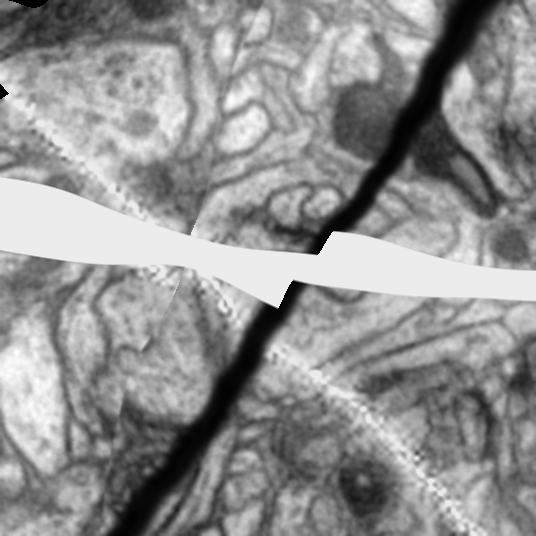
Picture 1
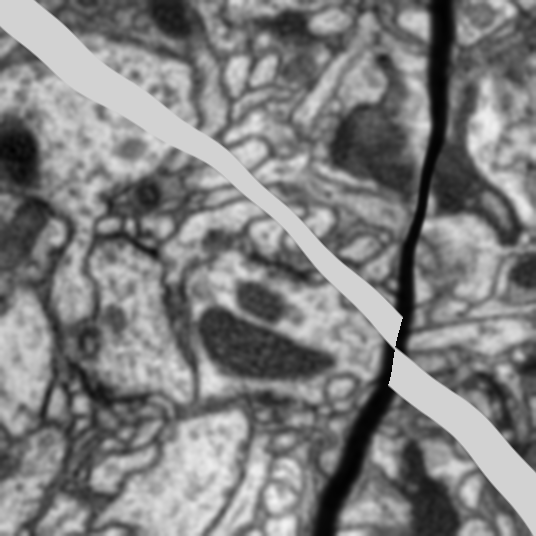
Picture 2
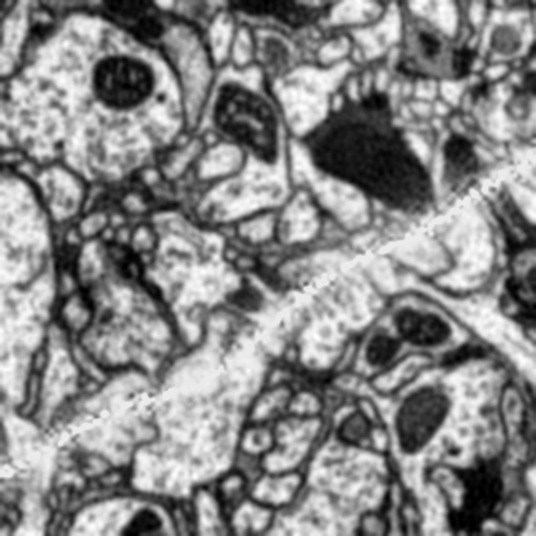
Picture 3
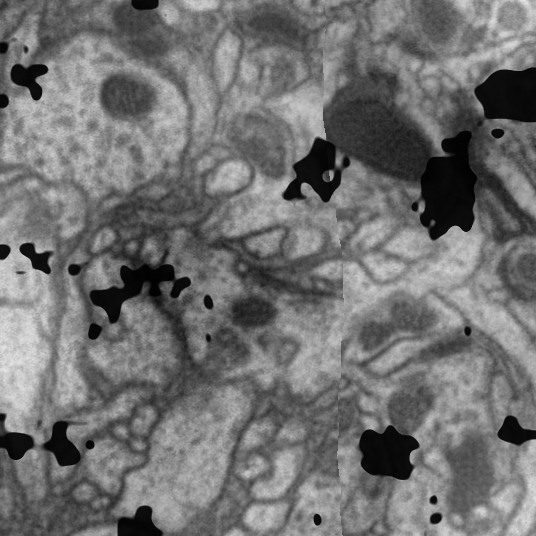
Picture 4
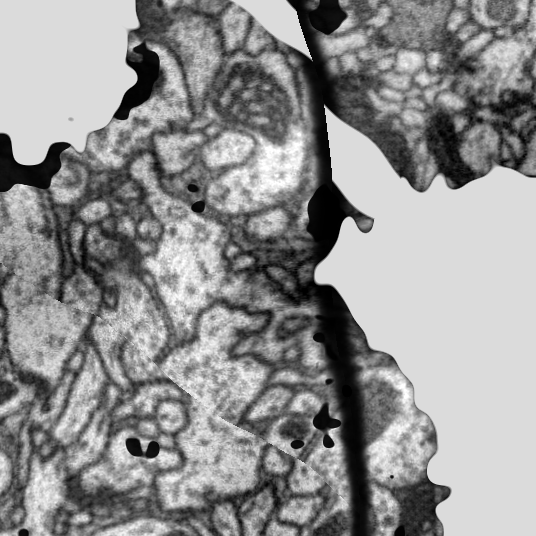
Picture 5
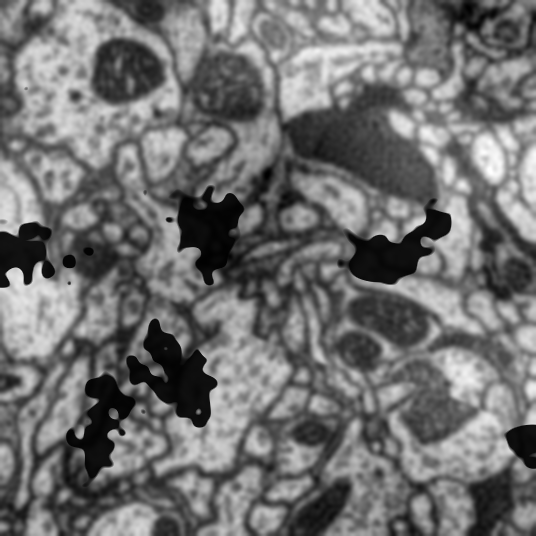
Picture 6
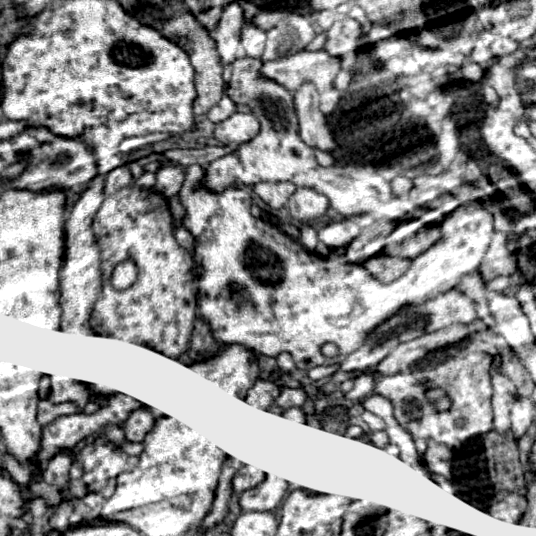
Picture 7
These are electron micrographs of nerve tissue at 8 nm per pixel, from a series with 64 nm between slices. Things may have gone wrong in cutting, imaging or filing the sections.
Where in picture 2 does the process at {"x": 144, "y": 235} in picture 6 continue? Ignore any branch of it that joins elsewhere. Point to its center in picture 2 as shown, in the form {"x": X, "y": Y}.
{"x": 162, "y": 224}

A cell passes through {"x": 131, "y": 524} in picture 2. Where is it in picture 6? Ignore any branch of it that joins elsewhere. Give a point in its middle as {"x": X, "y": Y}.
{"x": 228, "y": 383}

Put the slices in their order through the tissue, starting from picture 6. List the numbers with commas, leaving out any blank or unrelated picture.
6, 5, 3, 4, 7, 1, 2

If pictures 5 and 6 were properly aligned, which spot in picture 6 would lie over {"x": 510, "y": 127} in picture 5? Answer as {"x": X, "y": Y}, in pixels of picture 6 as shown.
{"x": 516, "y": 142}

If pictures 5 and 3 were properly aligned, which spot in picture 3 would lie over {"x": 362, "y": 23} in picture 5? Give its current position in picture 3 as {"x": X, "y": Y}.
{"x": 388, "y": 46}

